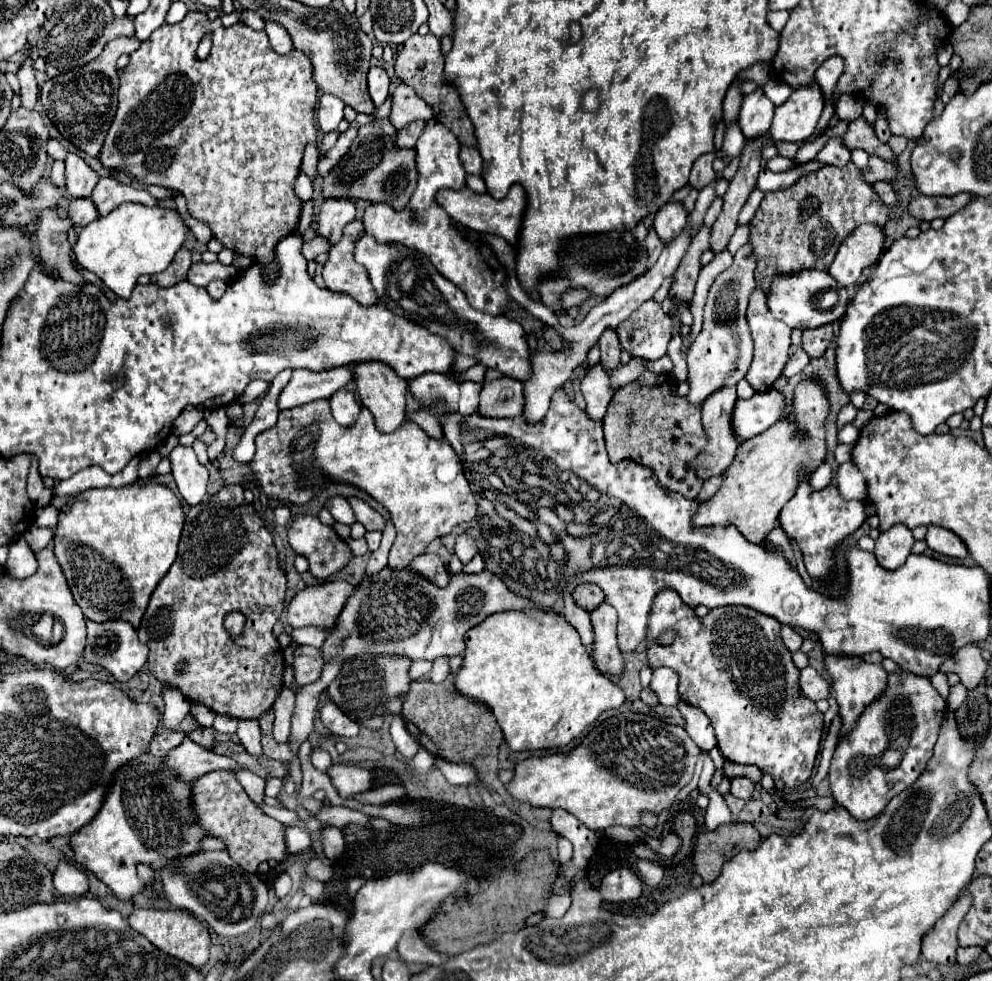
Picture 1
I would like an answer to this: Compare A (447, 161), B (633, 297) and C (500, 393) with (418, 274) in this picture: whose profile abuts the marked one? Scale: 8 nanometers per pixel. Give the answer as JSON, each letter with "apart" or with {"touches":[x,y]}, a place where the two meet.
{"A":{"touches":[437,270]},"B":{"touches":[530,368]},"C":{"touches":[513,378]}}

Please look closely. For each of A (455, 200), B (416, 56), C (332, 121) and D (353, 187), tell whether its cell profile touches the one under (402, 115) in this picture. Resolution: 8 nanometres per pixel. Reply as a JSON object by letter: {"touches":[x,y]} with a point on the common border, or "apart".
{"A":"apart","B":{"touches":[420,97]},"C":"apart","D":{"touches":[391,124]}}

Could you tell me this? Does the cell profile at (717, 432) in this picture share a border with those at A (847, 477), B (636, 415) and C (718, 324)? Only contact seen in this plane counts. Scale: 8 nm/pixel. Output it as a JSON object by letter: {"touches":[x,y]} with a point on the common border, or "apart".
{"A":"apart","B":{"touches":[702,448]},"C":{"touches":[715,391]}}

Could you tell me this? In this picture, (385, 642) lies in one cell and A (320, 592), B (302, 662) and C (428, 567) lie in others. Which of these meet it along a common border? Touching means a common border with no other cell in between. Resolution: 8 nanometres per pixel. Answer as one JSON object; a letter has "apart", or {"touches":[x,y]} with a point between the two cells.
{"A":{"touches":[345,603]},"B":{"touches":[322,655]},"C":{"touches":[429,579]}}

